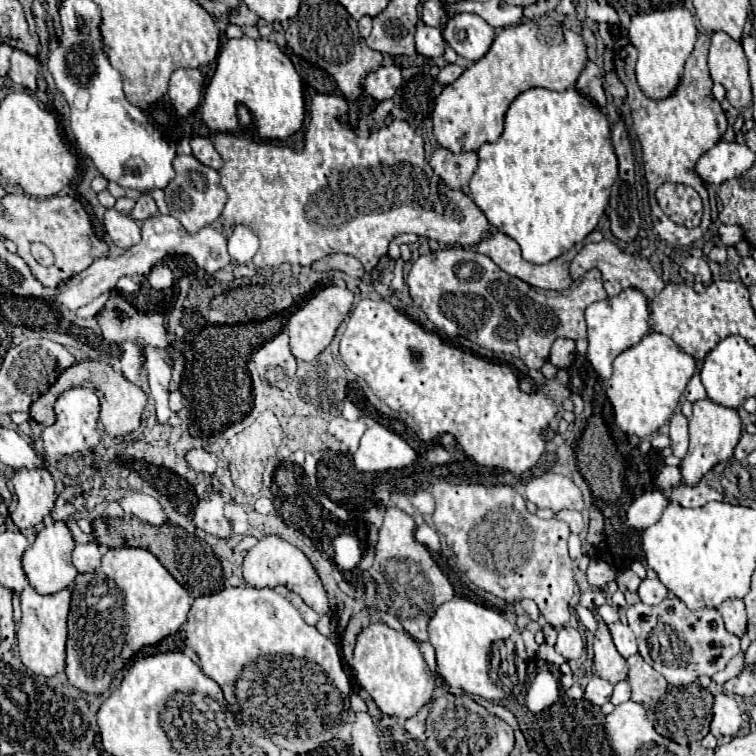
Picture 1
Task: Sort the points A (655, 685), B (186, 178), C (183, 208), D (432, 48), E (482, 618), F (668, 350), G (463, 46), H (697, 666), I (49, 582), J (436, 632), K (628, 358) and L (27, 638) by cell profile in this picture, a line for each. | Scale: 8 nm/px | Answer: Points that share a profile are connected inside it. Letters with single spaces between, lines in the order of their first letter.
A
B C
D
E J
F K
G
H
I
L

